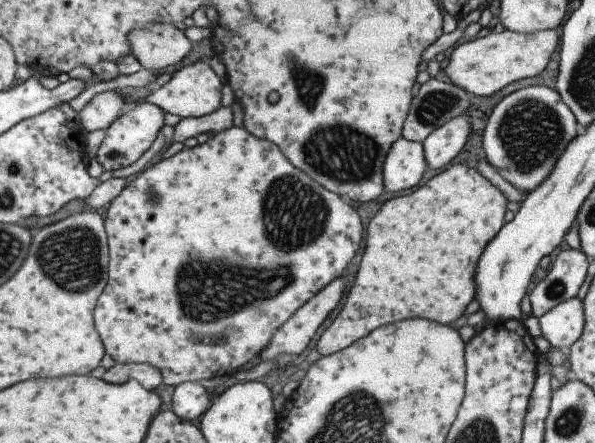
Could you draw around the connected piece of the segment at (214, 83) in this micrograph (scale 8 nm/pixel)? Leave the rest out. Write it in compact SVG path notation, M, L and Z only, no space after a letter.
M196 60L189 65L183 65L180 69L176 69L171 73L171 77L167 83L140 101L156 105L164 113L179 115L181 118L196 118L207 115L219 107L221 87L222 84L219 82L213 66L208 64L206 60Z

